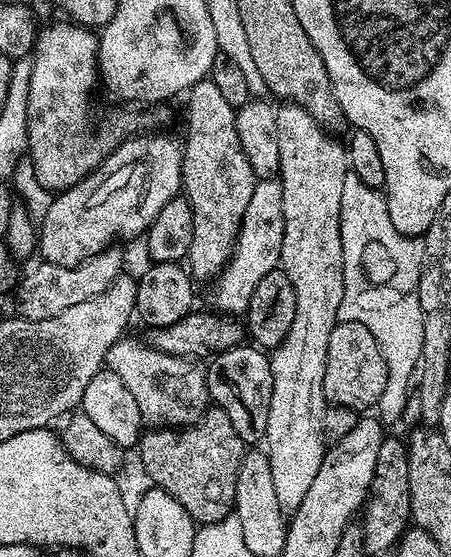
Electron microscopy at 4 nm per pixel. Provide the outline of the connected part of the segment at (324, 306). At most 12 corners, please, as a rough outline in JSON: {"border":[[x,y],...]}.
{"border":[[280,103],[281,268],[265,451],[284,514],[328,445],[325,354],[343,293],[347,150]]}

